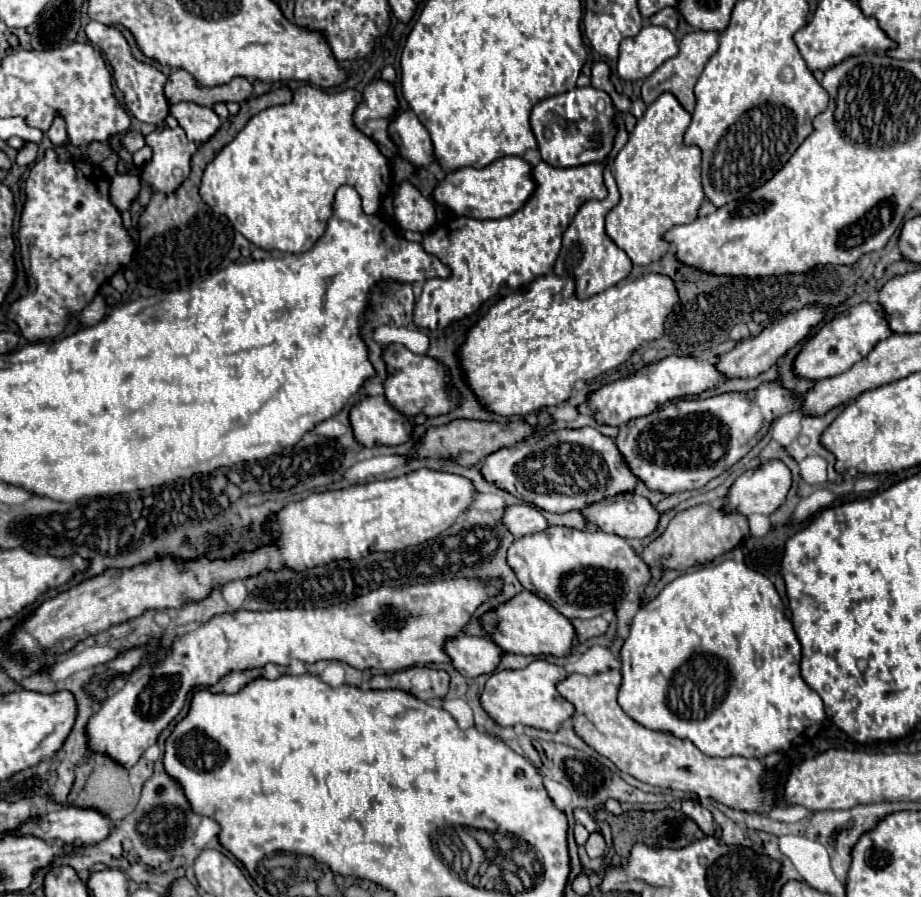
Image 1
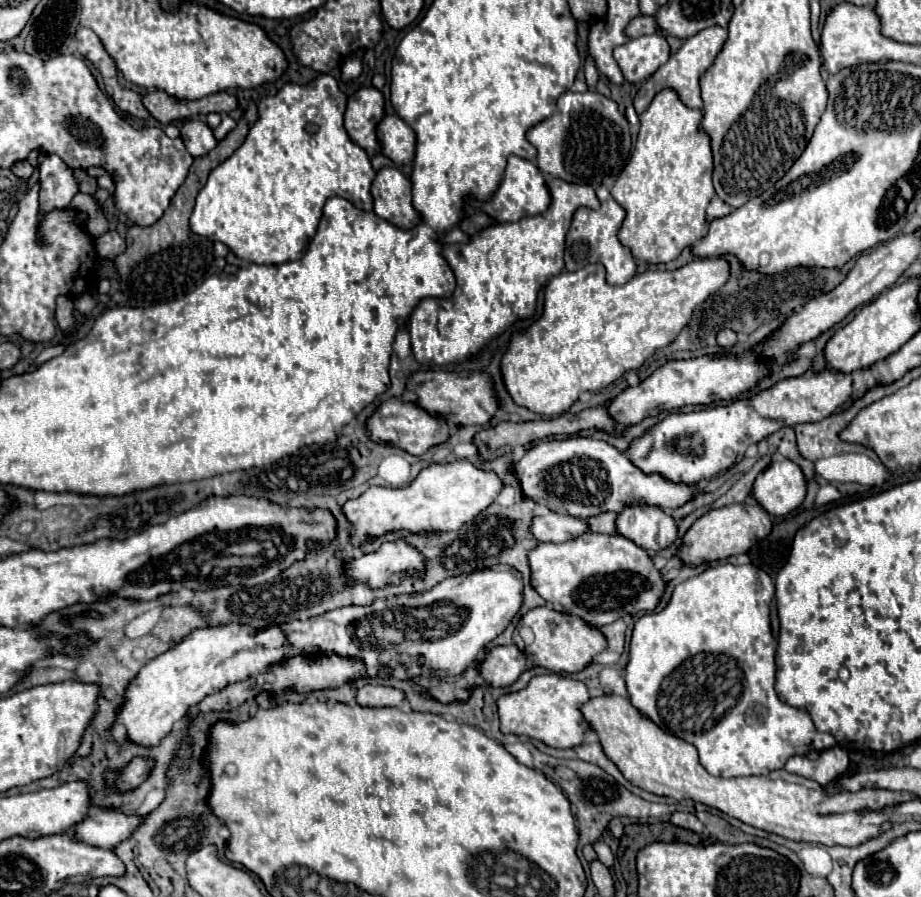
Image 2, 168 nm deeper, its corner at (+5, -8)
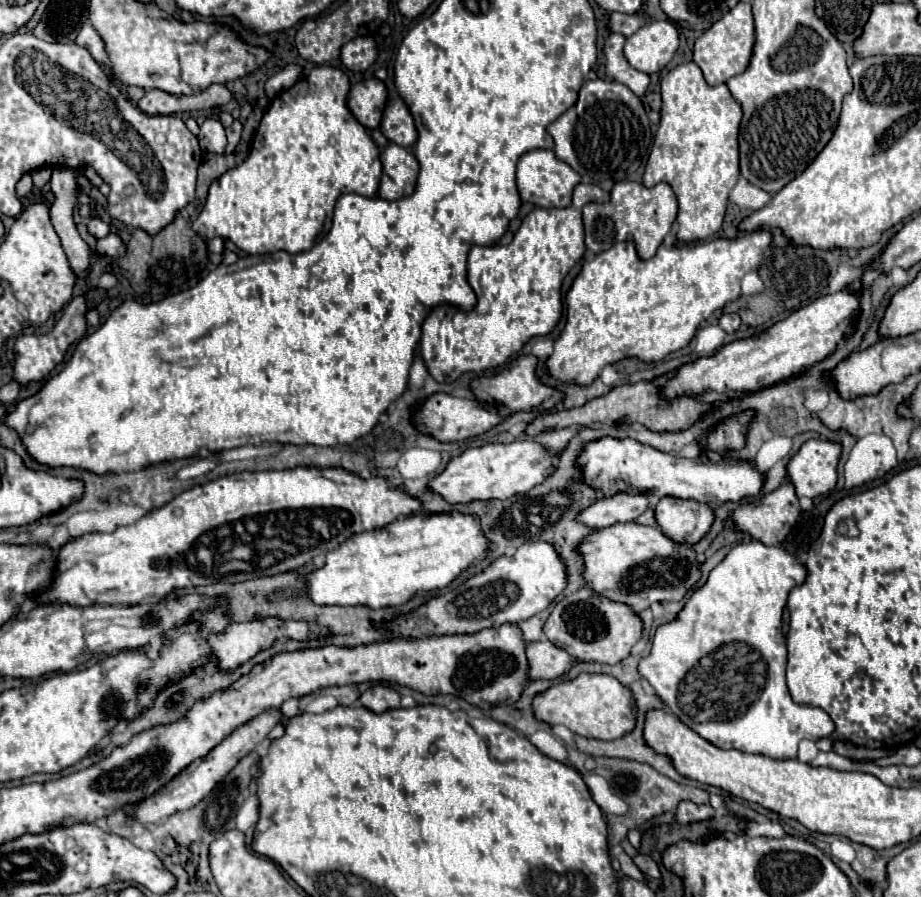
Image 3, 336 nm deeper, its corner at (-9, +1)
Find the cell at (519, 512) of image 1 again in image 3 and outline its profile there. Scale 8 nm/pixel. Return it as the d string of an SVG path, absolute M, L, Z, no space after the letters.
M617 494L613 498L601 498L601 500L595 500L593 504L589 504L587 508L583 508L579 514L577 514L577 522L579 524L585 524L589 528L605 528L605 526L613 526L613 524L619 524L619 522L631 522L635 520L641 512L647 510L647 494Z

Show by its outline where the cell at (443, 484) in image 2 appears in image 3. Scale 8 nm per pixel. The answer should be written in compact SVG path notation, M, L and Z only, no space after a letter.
M521 440L513 444L485 444L479 448L469 448L463 454L451 458L445 470L427 484L427 490L439 494L449 504L467 504L473 500L507 500L543 482L551 470L553 466L545 450L533 440Z

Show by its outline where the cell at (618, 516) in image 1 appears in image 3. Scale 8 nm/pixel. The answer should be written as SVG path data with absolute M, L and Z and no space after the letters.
M665 496L655 506L655 520L667 538L691 546L711 528L713 508L695 500Z

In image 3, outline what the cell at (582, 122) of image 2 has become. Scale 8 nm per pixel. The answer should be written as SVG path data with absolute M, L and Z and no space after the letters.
M609 80L585 82L575 106L561 114L547 132L555 140L555 156L567 162L583 180L631 180L651 146L651 130L645 108L627 86Z

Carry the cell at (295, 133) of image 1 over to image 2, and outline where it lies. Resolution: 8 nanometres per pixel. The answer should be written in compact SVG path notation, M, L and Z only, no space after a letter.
M317 75L305 85L285 83L273 97L259 103L259 119L249 129L245 143L219 167L209 173L205 187L197 195L191 215L191 231L211 241L221 241L239 259L259 265L297 261L305 255L323 213L323 205L331 197L343 197L361 211L373 209L369 193L375 179L369 155L353 143L343 127L347 97L331 75Z

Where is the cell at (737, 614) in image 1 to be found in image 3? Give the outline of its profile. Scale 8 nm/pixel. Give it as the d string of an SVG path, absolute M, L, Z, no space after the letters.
M749 542L749 544L737 544L725 558L721 564L717 564L711 572L707 582L697 588L689 600L685 602L685 606L681 608L681 612L675 616L675 620L665 622L657 628L655 638L653 638L653 648L651 654L647 658L643 658L639 662L639 672L641 676L657 690L657 696L663 700L663 704L669 706L669 710L685 724L689 726L693 732L697 732L699 736L703 736L705 740L709 740L711 744L715 744L721 750L739 750L743 754L763 754L767 758L773 760L793 760L797 758L797 746L801 740L821 740L821 738L829 738L835 732L835 724L829 718L829 714L821 708L815 706L807 706L807 704L797 704L793 702L787 684L785 684L785 664L787 664L787 648L785 648L785 636L781 632L781 614L783 608L787 604L787 596L789 592L799 586L805 578L805 566L799 564L791 554L787 554L783 548L777 546L763 546L761 542Z

